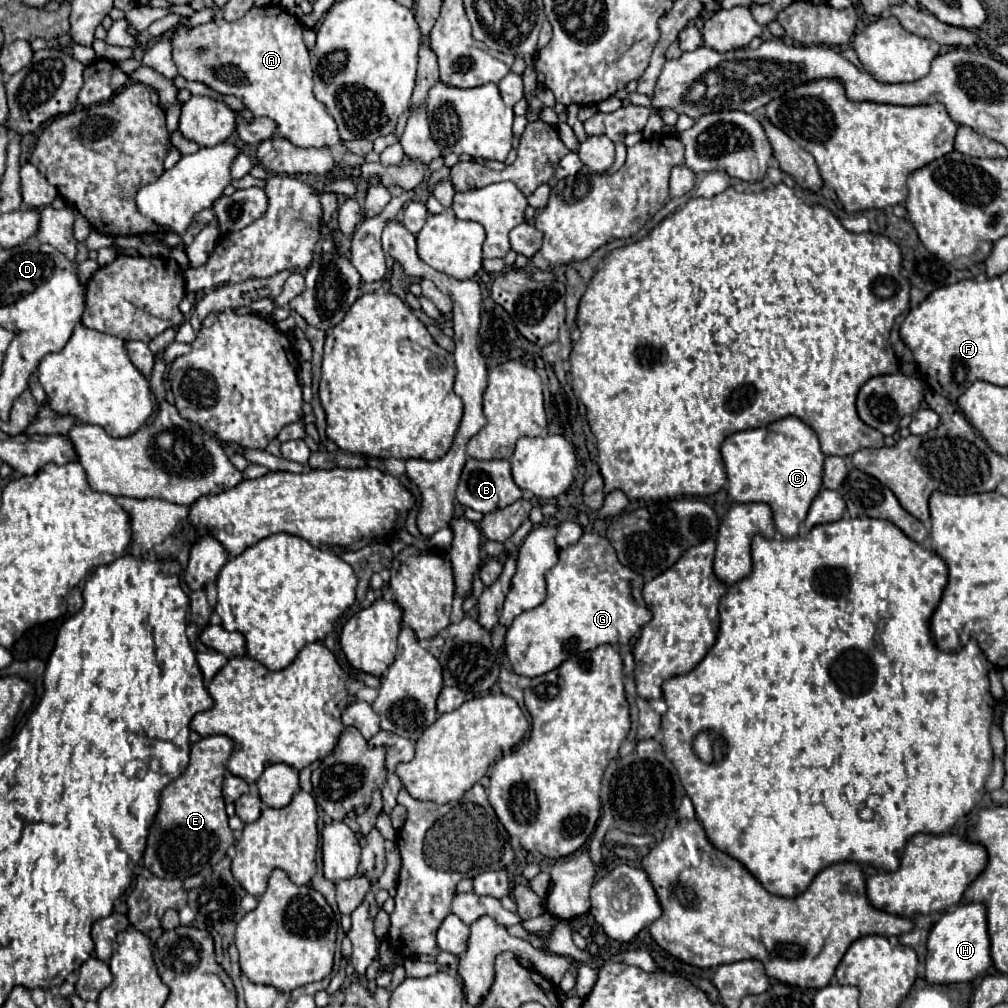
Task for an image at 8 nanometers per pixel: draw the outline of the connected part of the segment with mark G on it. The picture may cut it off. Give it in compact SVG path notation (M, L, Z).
M583 533L575 545L561 549L557 565L553 565L547 571L545 579L547 579L547 599L539 607L521 613L505 635L507 657L511 661L511 669L517 675L525 677L545 675L557 669L563 661L571 659L573 655L591 651L603 643L627 645L633 639L633 635L639 633L647 621L651 621L651 611L647 609L641 597L643 577L621 565L611 543L599 533Z

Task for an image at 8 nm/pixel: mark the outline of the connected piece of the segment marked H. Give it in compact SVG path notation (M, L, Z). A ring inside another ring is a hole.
M959 903L953 911L943 913L935 923L927 943L925 979L929 983L963 983L973 981L991 965L987 933L987 907L983 903Z

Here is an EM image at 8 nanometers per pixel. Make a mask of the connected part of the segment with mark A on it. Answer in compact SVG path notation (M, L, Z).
M279 5L253 7L239 21L209 21L195 29L185 29L179 25L171 33L173 41L173 61L179 75L187 81L203 81L213 91L223 95L235 95L255 117L269 117L277 123L275 133L289 139L297 147L333 147L341 143L335 119L325 111L313 95L313 69L309 65L309 49L303 43L303 25L297 17L289 15Z

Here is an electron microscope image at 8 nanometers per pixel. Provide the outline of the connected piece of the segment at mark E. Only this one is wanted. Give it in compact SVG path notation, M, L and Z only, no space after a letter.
M225 735L199 739L191 747L189 767L181 773L181 777L163 789L159 811L149 829L147 849L143 855L143 865L153 875L181 881L191 875L201 875L217 865L227 855L227 849L235 843L221 795L225 765L233 753L233 747L233 741Z

